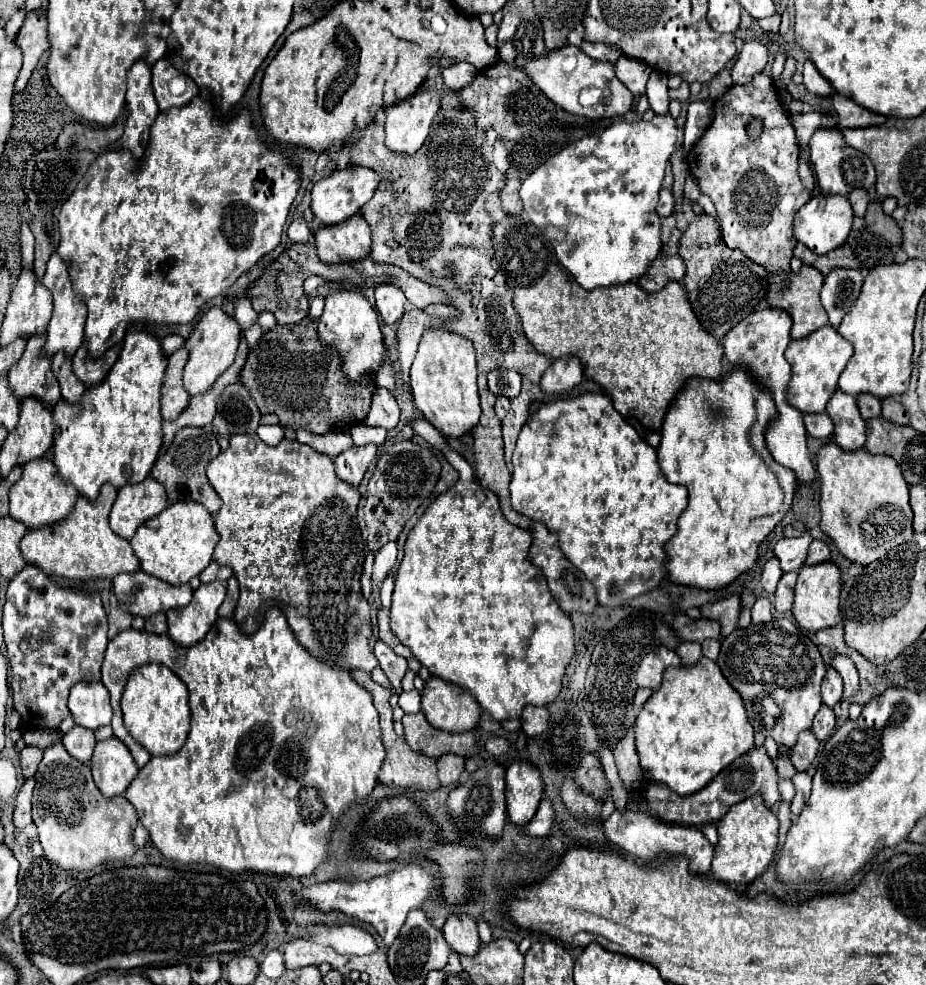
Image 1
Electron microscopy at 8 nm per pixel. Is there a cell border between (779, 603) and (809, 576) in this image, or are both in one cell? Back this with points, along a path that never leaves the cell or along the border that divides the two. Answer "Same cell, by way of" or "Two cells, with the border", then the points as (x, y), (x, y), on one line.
Two cells, with the border (789, 614), (792, 610), (794, 600), (794, 589), (796, 586), (796, 581), (798, 580), (798, 572)

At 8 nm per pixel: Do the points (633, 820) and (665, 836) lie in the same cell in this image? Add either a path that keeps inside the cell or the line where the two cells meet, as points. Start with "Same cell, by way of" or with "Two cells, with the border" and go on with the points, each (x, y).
Same cell, by way of (649, 831)

